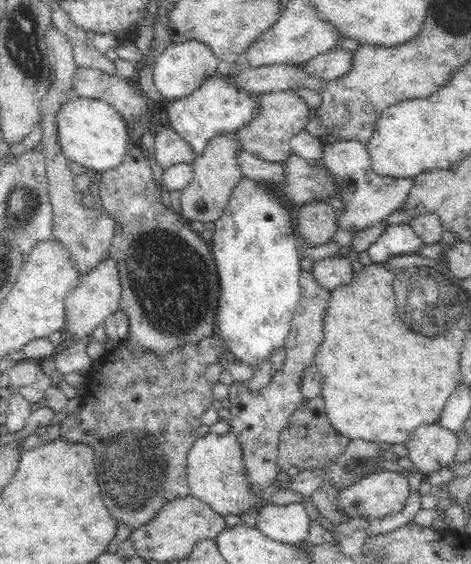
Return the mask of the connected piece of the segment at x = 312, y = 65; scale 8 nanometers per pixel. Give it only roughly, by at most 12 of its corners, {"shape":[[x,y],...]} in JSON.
{"shape":[[334,49],[302,64],[328,83],[352,69],[354,51]]}

